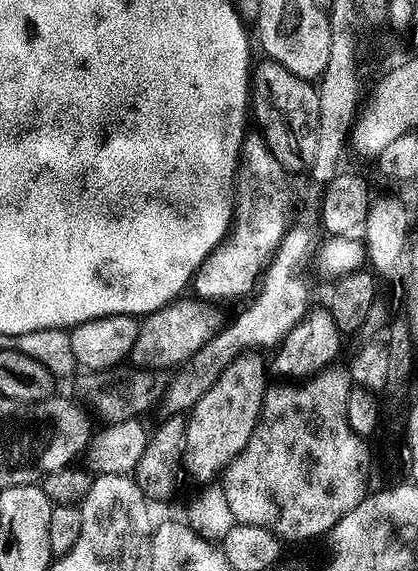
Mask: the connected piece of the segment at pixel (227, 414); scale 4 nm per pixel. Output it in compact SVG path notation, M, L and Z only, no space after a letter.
M249 350L237 356L226 367L224 374L220 374L220 378L212 382L212 390L208 390L208 394L204 394L204 398L200 398L200 402L196 402L196 406L190 409L186 421L186 451L184 453L184 468L187 473L189 471L203 472L206 476L212 475L213 472L221 473L226 465L232 462L232 458L236 458L236 454L240 454L240 450L248 446L248 438L252 438L252 430L257 426L262 415L262 399L265 398L268 387L267 361L265 364L257 355L259 355L257 351Z

